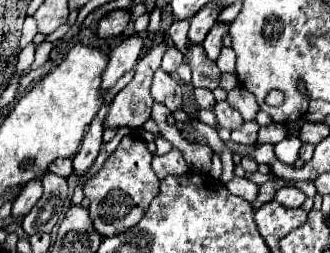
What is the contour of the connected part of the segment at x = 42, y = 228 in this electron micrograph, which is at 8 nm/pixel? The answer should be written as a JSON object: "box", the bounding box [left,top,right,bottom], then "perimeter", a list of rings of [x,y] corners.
{"box":[22,173,68,237],"perimeter":[[[44,173],[42,175],[44,193],[40,201],[32,207],[32,211],[22,219],[22,229],[30,237],[34,233],[52,233],[52,229],[60,223],[68,201],[68,181],[66,177]]]}

